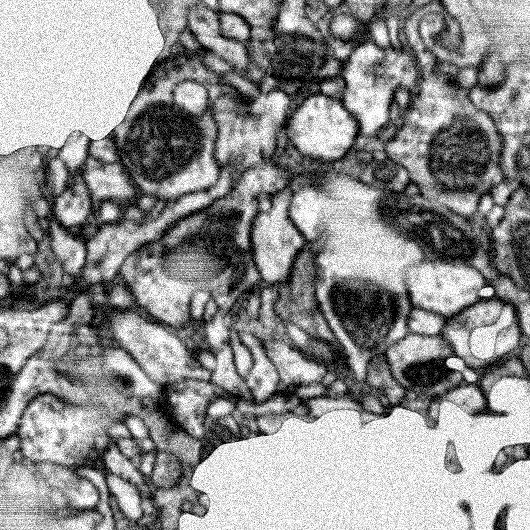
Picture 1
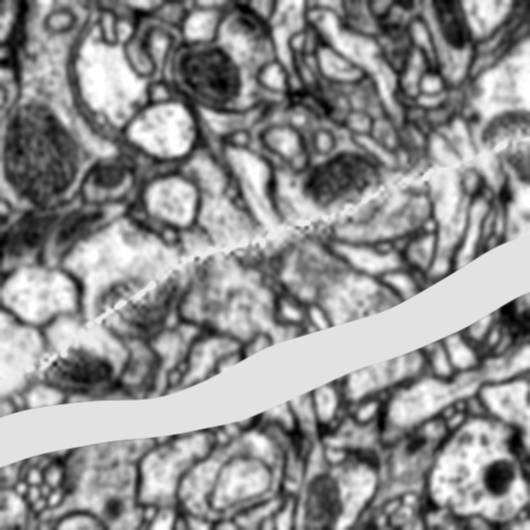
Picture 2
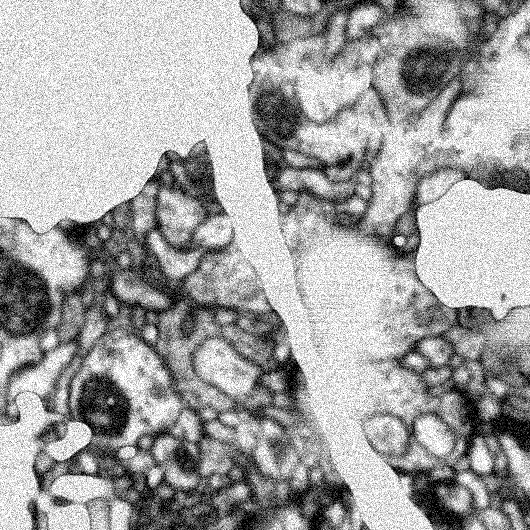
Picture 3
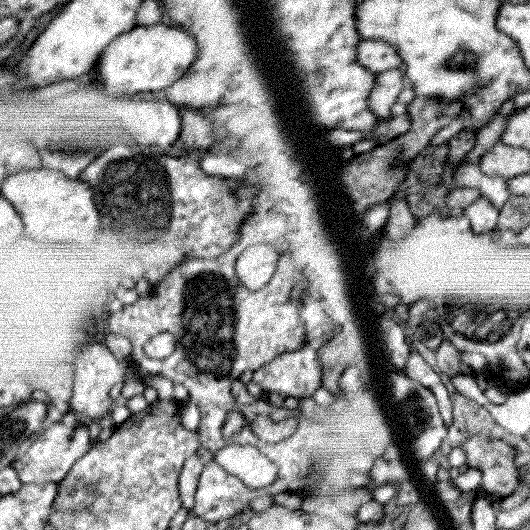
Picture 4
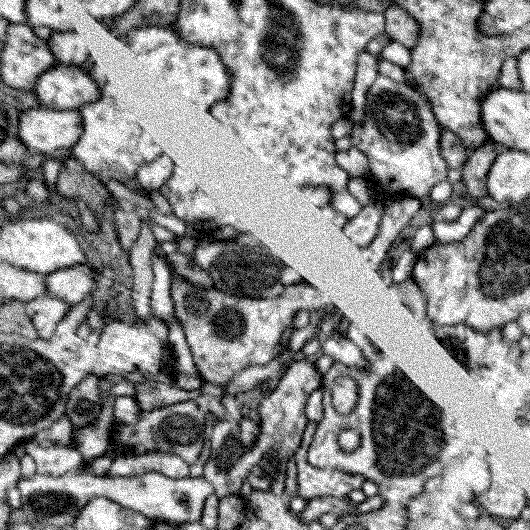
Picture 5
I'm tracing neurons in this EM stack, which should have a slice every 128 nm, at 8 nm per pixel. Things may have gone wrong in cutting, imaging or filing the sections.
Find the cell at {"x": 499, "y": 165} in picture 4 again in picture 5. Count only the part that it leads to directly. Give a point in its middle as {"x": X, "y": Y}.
{"x": 73, "y": 284}

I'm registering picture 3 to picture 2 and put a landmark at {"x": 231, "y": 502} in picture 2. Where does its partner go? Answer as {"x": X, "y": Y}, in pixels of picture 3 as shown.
{"x": 401, "y": 461}

